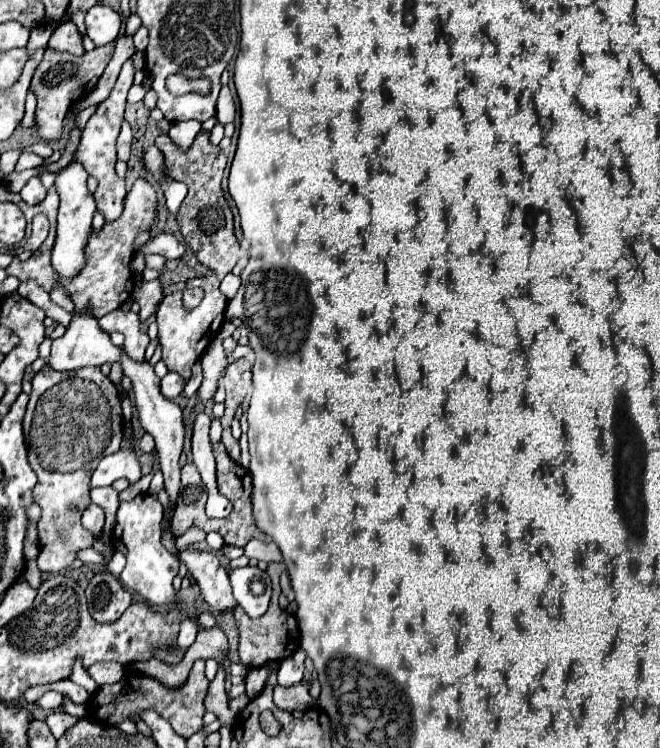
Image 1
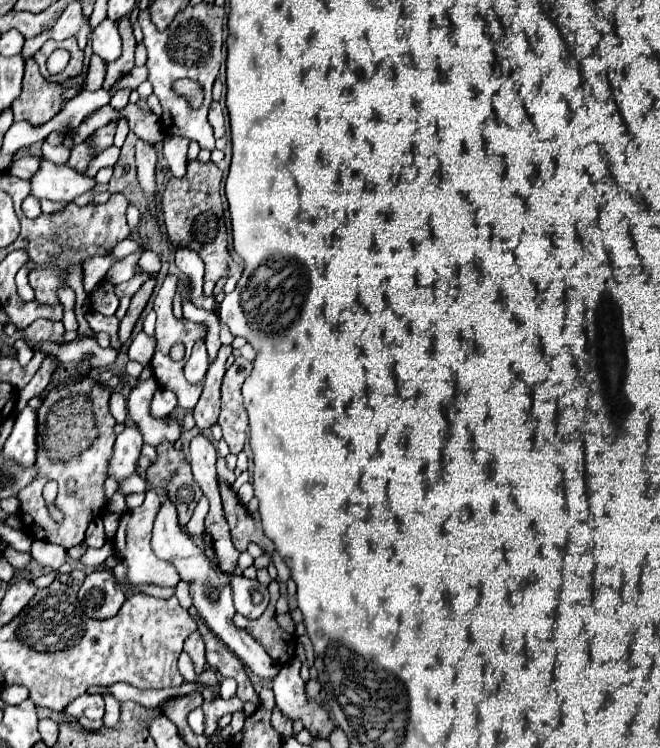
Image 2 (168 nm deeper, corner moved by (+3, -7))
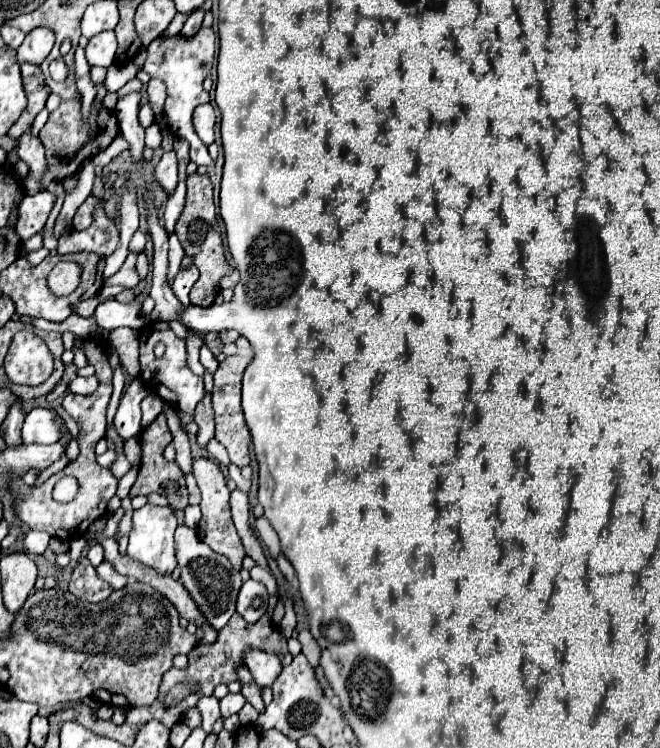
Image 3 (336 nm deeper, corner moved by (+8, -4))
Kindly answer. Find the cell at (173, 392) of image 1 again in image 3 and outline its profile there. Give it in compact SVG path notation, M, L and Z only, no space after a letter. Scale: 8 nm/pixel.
M148 395L142 401L142 427L148 427L158 417L158 413L162 413L162 405L164 403L158 395Z

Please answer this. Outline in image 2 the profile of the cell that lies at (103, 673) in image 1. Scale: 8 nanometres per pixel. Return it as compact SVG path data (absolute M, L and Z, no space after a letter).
M103 692L103 700L105 700L105 716L103 716L103 722L105 722L107 728L113 728L119 722L119 702L113 698L111 692Z

